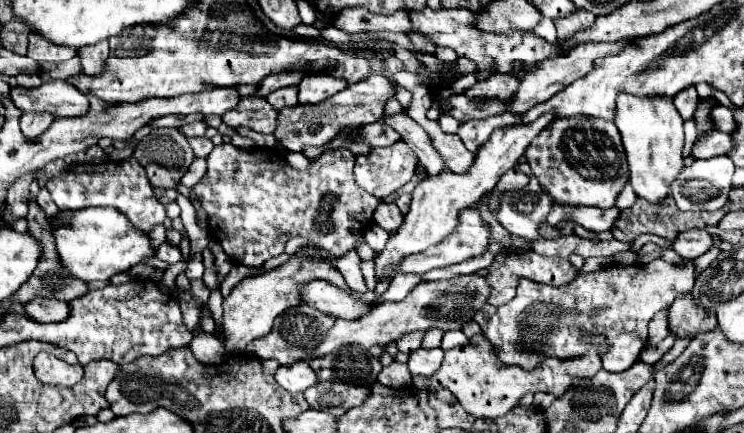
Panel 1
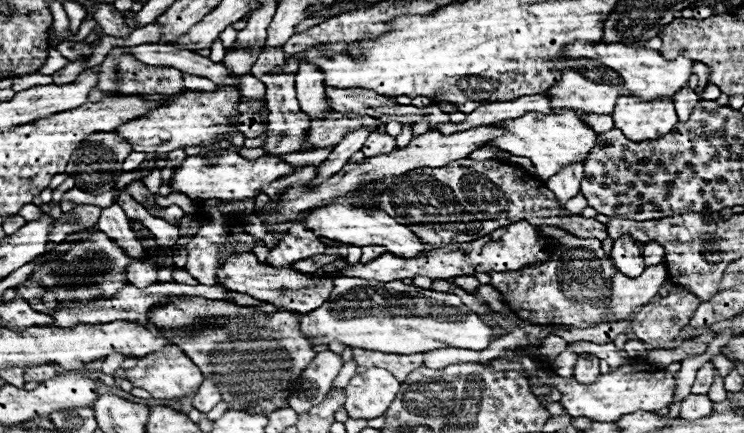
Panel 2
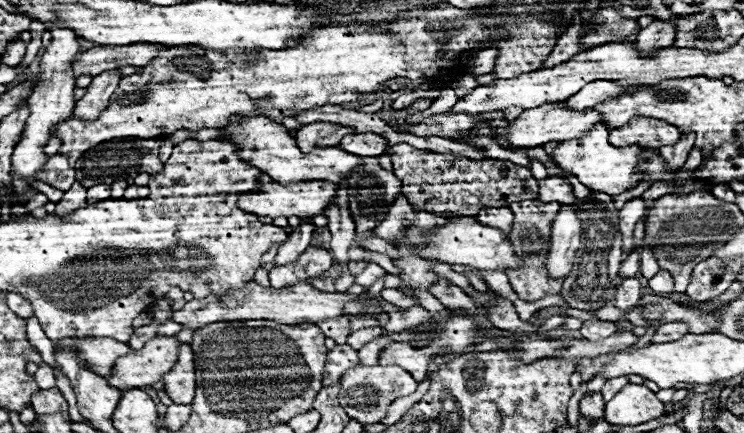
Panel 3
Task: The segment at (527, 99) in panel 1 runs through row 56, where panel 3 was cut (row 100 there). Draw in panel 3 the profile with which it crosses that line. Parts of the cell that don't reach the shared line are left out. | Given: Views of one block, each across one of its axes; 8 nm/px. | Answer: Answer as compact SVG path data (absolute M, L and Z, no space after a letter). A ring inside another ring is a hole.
M590 82L588 86L584 86L576 94L572 94L572 98L566 98L564 102L556 102L556 104L572 106L574 110L584 110L584 108L588 108L588 106L600 102L600 100L622 94L624 90L630 90L630 88L624 88L624 86L616 84L616 82Z

